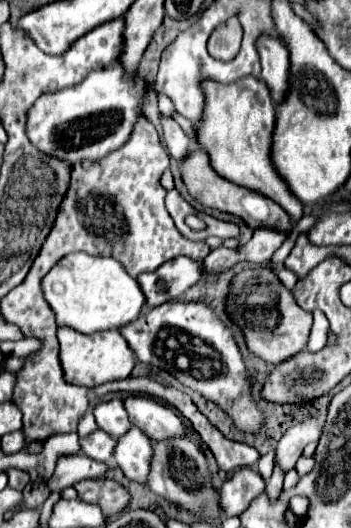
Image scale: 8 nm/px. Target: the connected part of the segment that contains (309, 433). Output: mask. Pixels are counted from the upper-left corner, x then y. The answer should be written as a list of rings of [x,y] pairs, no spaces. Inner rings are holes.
[[[316,415],[304,423],[296,423],[294,427],[290,427],[284,433],[284,437],[280,439],[280,443],[276,447],[276,465],[284,473],[288,473],[296,465],[298,457],[302,455],[302,449],[308,443],[318,441],[322,423],[324,423],[324,415]]]

